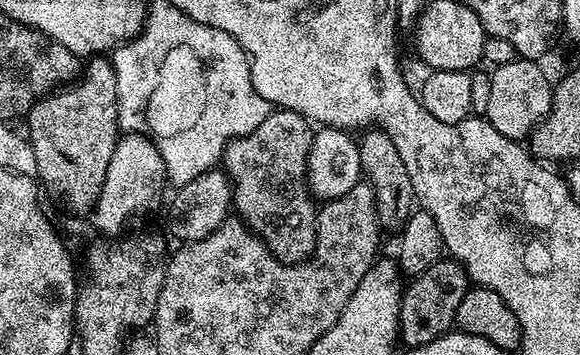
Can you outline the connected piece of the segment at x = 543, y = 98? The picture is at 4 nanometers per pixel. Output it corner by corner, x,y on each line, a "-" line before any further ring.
515,58
507,64
497,65
490,76
490,89
486,92
484,119
509,140
525,141
538,127
552,106
554,90
552,81
544,78
535,61

